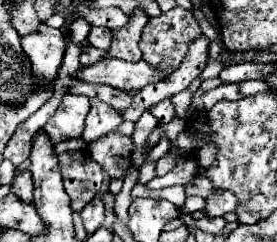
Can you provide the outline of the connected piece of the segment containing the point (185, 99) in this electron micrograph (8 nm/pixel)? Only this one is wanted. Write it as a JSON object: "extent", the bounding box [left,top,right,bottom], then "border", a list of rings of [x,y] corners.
{"extent":[171,78,200,118],"border":[[[196,78],[196,80],[186,88],[186,90],[183,90],[171,97],[177,117],[184,118],[186,116],[187,110],[191,104],[193,93],[198,88],[200,88],[200,78]]]}

